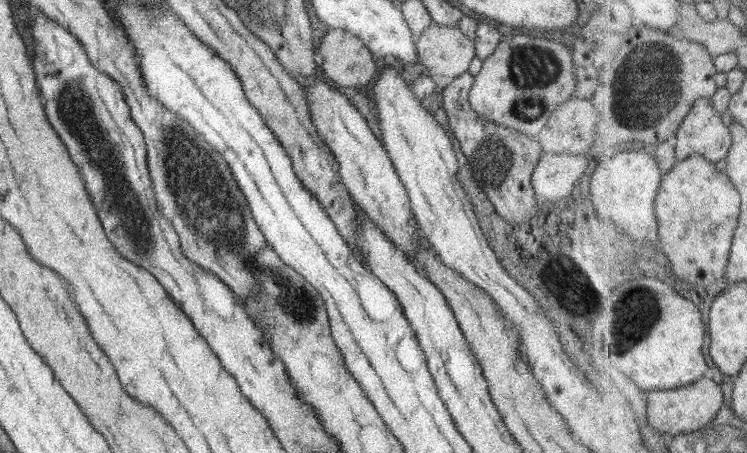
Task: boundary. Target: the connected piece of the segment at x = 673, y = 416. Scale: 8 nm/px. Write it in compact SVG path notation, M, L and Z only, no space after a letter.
M704 378L704 380L677 389L651 390L650 394L652 394L649 397L650 422L658 430L673 436L704 428L716 420L726 407L726 394L722 386L712 378Z

